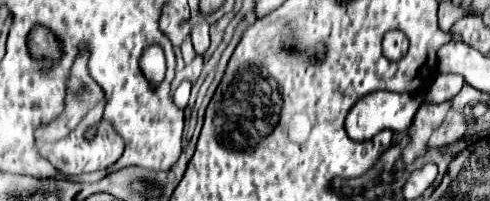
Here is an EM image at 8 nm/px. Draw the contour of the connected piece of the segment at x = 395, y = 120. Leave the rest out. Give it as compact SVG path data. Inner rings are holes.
M390 91L368 93L350 109L346 117L346 132L351 139L359 142L371 139L380 133L380 129L392 129L392 133L402 133L410 129L414 115L422 103L424 101L420 101L418 95L400 95Z

